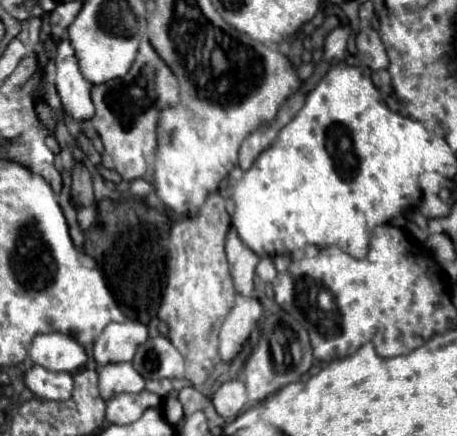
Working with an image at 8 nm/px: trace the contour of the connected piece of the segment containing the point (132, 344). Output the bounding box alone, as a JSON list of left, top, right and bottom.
[93,320,147,366]

